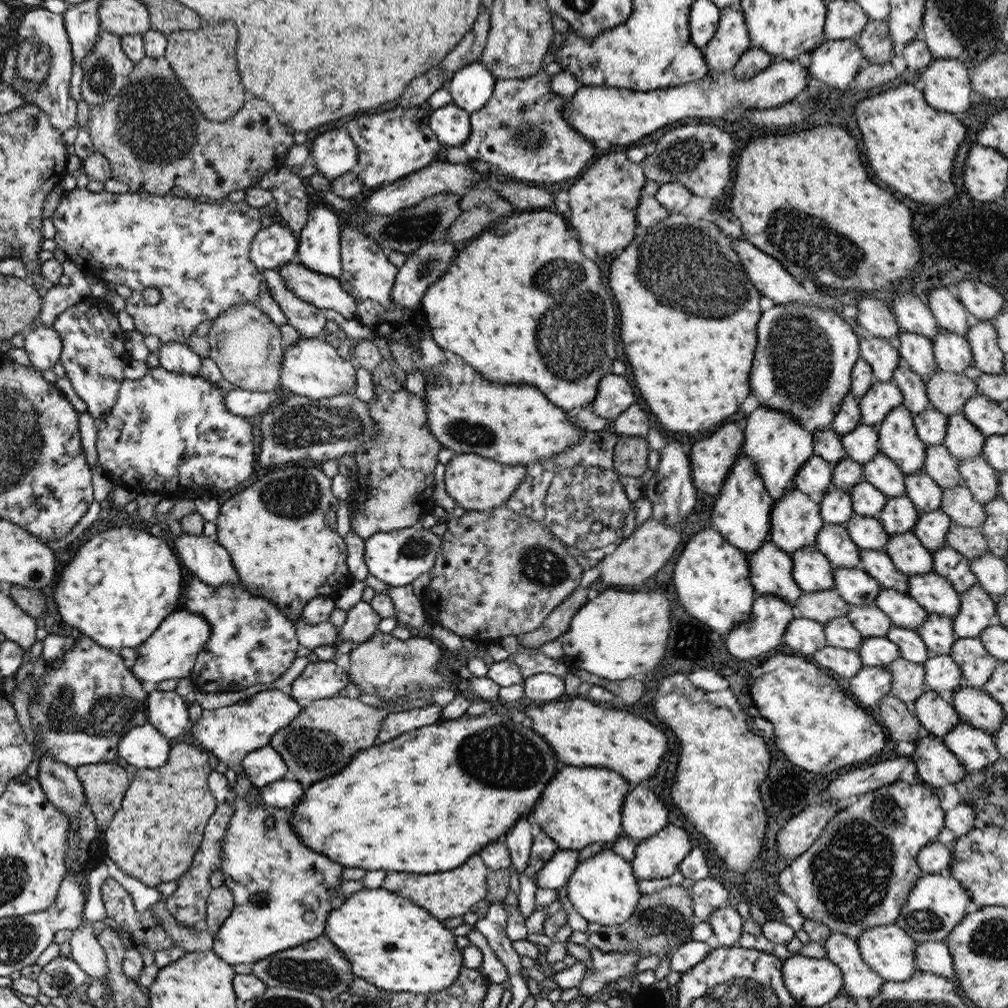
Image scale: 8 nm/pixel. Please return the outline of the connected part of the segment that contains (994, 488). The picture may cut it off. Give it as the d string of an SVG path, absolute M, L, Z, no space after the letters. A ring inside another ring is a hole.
M982 457L971 460L959 460L957 471L963 479L964 486L969 489L972 498L978 503L987 505L994 497L998 497L998 472L993 470Z

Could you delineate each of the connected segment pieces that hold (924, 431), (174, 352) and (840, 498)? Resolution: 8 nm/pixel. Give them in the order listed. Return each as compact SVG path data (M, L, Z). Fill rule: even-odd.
M930 406L923 408L923 412L912 416L912 421L917 437L926 446L943 445L945 426L947 426L947 418L944 414L937 412Z
M167 342L159 345L157 352L158 366L174 373L192 375L201 372L201 357L185 343Z
M833 484L825 488L823 497L818 502L819 517L824 524L839 524L844 526L845 522L854 516L849 494L841 492Z

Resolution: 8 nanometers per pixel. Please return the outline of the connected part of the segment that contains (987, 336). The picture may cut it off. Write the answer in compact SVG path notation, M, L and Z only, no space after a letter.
M970 319L965 338L973 358L973 366L985 374L1002 374L1005 355L998 348L995 329L989 321Z

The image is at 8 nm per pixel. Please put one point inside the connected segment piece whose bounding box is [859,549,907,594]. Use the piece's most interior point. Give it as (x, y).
(875, 563)

